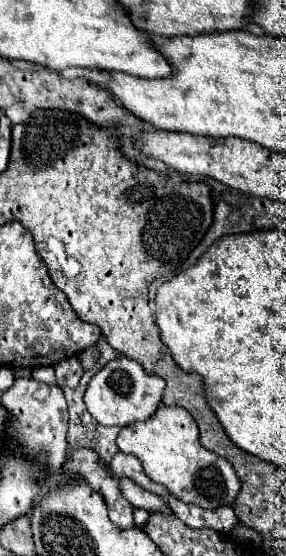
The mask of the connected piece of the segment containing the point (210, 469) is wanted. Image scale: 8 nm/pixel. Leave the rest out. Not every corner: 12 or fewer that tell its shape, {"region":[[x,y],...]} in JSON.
{"region":[[159,405],[117,447],[151,481],[203,509],[241,489],[183,407]]}

